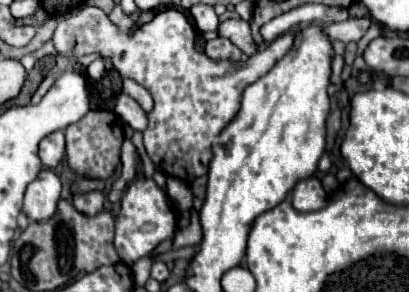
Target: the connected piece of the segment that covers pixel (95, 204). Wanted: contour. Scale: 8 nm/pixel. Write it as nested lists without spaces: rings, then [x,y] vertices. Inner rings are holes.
[[[98,189],[86,191],[86,193],[74,193],[72,195],[72,205],[80,213],[96,215],[96,213],[100,213],[100,209],[104,209],[104,193],[98,191]]]

